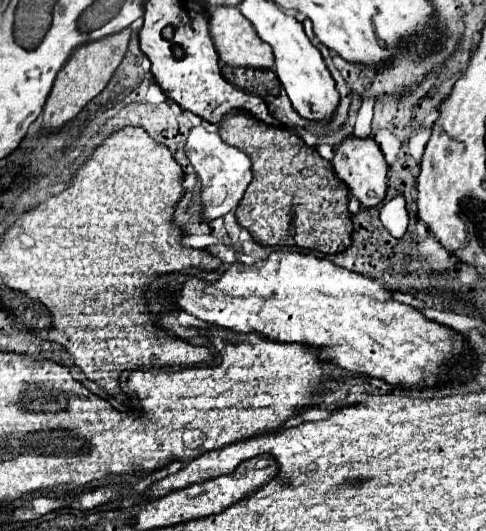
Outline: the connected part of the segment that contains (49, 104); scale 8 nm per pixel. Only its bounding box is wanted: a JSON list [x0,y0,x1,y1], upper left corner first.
[42,28,130,130]

